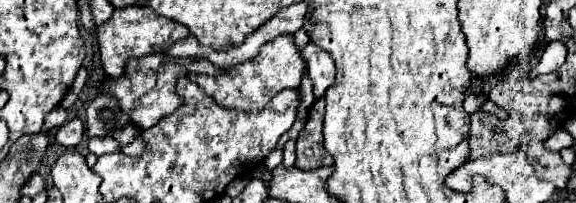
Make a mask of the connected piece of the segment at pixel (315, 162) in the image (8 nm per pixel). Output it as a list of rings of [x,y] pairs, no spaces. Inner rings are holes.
[[[324,98],[316,100],[308,112],[308,122],[296,140],[296,168],[316,170],[320,166],[330,166],[334,158],[324,150],[322,138],[322,118],[324,118]]]

